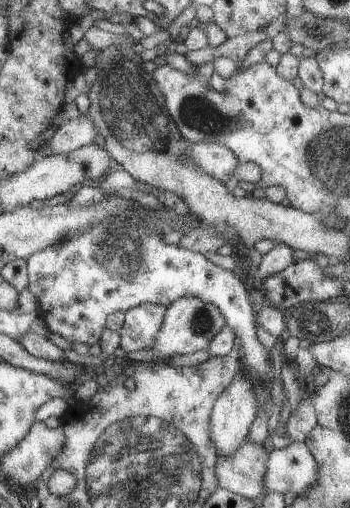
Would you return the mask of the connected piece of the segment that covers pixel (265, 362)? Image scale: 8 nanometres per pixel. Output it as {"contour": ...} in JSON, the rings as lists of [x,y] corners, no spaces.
{"contour":[[[114,217],[104,219],[82,233],[70,233],[64,241],[44,247],[40,251],[26,257],[27,290],[38,299],[37,314],[44,320],[49,333],[57,333],[67,341],[80,345],[93,345],[98,341],[100,333],[104,333],[106,315],[116,310],[132,309],[141,303],[152,303],[168,306],[170,302],[181,297],[196,297],[204,303],[214,305],[222,313],[225,325],[232,329],[236,337],[236,346],[241,352],[241,369],[252,379],[266,381],[266,375],[272,372],[268,352],[256,339],[256,317],[252,312],[248,292],[244,280],[231,269],[221,268],[210,263],[204,254],[190,253],[188,249],[176,244],[166,244],[161,233],[152,233],[150,227],[132,221],[130,217]]]}

